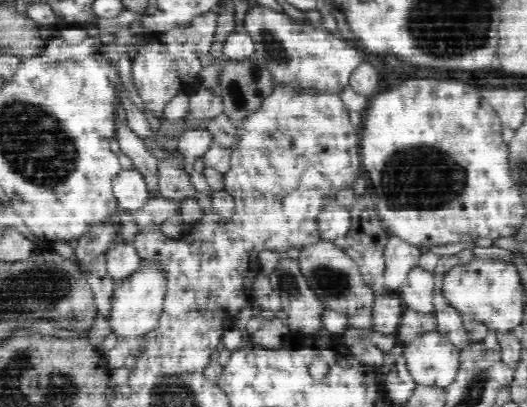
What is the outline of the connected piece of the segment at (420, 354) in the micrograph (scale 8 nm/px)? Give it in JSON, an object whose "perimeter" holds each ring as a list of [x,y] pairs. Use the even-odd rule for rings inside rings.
{"perimeter":[[[437,330],[404,343],[402,356],[416,385],[448,388],[460,365],[461,351]]]}

